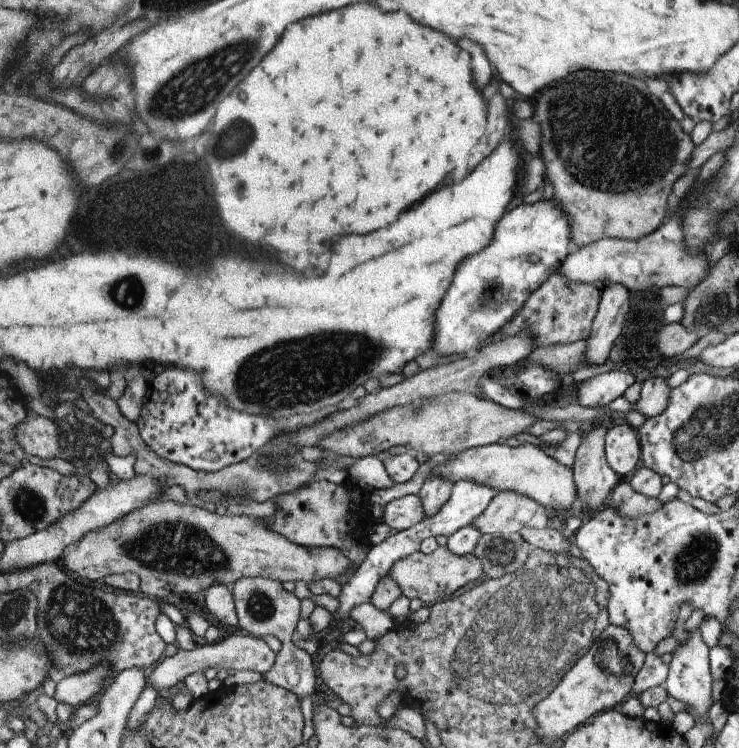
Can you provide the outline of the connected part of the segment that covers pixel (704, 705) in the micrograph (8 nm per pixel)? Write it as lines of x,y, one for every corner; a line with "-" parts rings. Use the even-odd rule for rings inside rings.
695,628
695,632
691,632
687,636
687,640
683,644
679,644
675,648
675,652
671,652
667,680
663,684
669,696
673,696
675,700
679,700
687,706
687,712
695,718
695,722
705,718
709,708
713,706
713,702
711,702
711,682
713,680
709,676
709,658
707,658
707,654
709,654
709,648
703,644
703,640
699,636
699,628

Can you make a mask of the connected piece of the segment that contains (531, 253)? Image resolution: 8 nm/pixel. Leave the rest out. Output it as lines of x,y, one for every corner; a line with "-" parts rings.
555,200
521,204
507,212
493,244
467,258
437,312
433,350
441,356
475,354
491,336
499,334
525,308
529,298
561,268
563,260
579,250
571,240
571,222

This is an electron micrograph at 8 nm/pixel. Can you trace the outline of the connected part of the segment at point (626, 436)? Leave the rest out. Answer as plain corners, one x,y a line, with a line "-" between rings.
609,426
607,438
605,438
605,456
607,464
621,476
627,476
629,472
635,472
637,460
641,458
641,446
637,432
627,426

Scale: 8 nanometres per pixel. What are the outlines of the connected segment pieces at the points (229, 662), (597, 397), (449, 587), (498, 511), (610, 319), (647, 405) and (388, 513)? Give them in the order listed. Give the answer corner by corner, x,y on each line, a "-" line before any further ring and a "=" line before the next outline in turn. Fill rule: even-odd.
233,634
231,638
225,640
217,640
215,644
201,644
197,650
189,652
189,650
179,650
173,658
165,658
149,676
149,686
155,686
159,690
169,690
175,684
179,684
181,680
185,682
191,674
197,672
207,672
209,668
217,668
217,670
227,670
227,672
237,672
237,670
255,670
261,672
263,676
275,666
277,662
277,652
271,650
271,646
267,642
263,642
257,636
243,636
243,634
=
607,372
597,374
577,388
577,402
587,408
601,408
613,402
615,398
623,396
623,392
635,382
631,374
625,372
=
441,546
435,554
419,552
419,554
413,554
405,560
397,562
389,574
403,588
403,596
407,596
409,600
419,598
425,602
425,606
433,606
451,596
461,594
463,590
467,590
475,584
481,584
487,576
487,570
485,570
483,560
479,560
479,556
475,556
475,554
459,556
449,546
=
501,492
487,512
481,514
471,526
487,534
521,534
525,528
529,530
545,530
549,524
547,510
541,502
531,496
519,492
=
603,284
601,286
599,312
591,326
591,336
587,338
587,362
589,366
599,366
607,360
611,344
621,336
625,316
631,308
629,290
623,284
=
651,378
641,384
641,396
635,402
635,412
641,412
645,418
659,416
669,402
671,386
665,378
=
407,496
387,504
383,512
383,520
389,528
395,528
397,532
415,528
417,524
427,520
423,496

